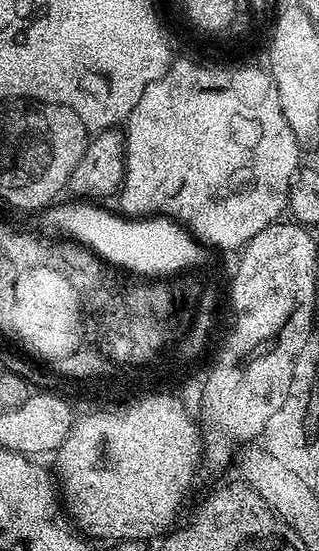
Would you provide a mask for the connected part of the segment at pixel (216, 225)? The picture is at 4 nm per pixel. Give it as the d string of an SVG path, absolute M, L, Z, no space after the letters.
M180 63L172 69L172 73L148 89L142 97L141 105L136 111L131 111L127 124L123 129L125 135L125 178L119 190L121 197L120 212L127 218L169 217L185 226L189 232L206 246L217 249L240 250L259 232L273 224L286 212L289 203L289 188L294 177L302 168L301 146L292 134L287 119L277 106L277 96L268 77L253 69L239 69L236 73L222 74L212 70L203 70L194 65Z

